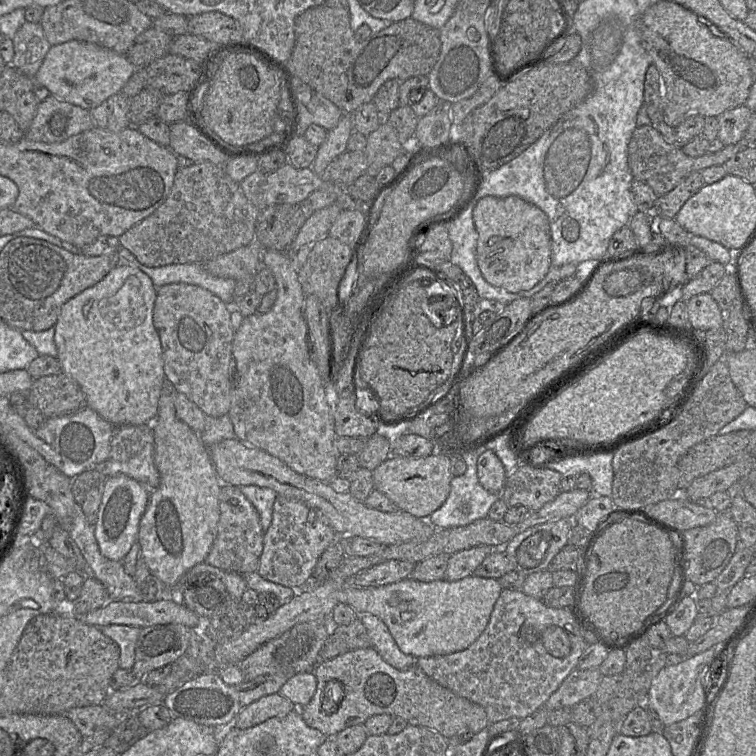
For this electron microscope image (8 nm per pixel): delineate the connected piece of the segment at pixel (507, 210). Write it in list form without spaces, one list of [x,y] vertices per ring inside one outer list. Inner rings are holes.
[[[485,196],[473,210],[478,233],[476,260],[484,279],[495,287],[518,293],[530,290],[551,266],[551,231],[547,215],[519,196]]]

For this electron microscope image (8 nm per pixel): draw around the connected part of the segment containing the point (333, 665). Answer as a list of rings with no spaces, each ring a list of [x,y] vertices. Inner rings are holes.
[[[372,647],[348,651],[332,659],[320,662],[314,668],[314,675],[316,677],[316,691],[310,702],[300,708],[300,713],[308,726],[318,729],[327,737],[334,737],[337,733],[348,727],[364,724],[369,717],[377,714],[389,714],[393,718],[403,718],[409,725],[429,728],[438,732],[446,739],[460,733],[479,733],[490,724],[486,711],[482,706],[455,695],[429,678],[417,666],[406,670],[398,670],[392,667]],[[329,681],[336,681],[342,685],[343,697],[336,706],[326,711],[323,708],[322,694]]]

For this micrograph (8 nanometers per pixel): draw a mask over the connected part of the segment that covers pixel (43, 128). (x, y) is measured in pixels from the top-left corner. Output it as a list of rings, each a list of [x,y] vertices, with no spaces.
[[[50,95],[38,104],[25,137],[32,141],[59,143],[93,127],[89,110]]]

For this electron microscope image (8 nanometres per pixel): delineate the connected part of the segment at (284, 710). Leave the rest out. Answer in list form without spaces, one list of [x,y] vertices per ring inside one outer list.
[[[280,693],[266,695],[243,708],[232,725],[240,729],[250,728],[271,717],[285,716],[295,709],[296,706]]]

